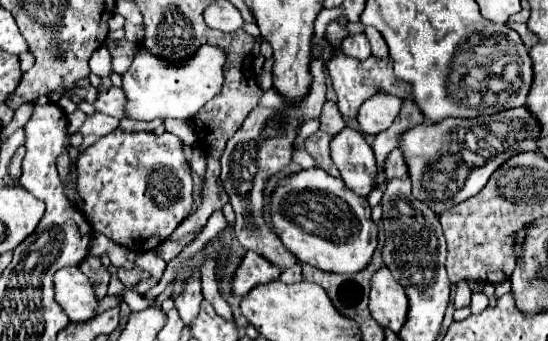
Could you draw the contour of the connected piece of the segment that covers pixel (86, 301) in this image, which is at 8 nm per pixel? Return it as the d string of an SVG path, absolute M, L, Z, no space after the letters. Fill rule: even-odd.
M64 267L54 275L54 299L70 321L90 319L98 305L88 277L78 267Z

